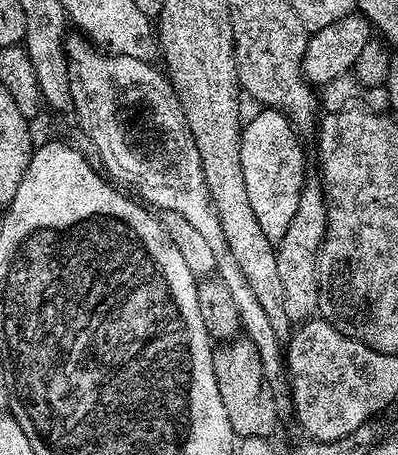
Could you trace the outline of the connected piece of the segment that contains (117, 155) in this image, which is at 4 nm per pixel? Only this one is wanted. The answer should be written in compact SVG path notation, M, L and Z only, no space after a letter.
M72 35L64 41L72 111L77 116L82 132L96 147L104 166L102 169L116 183L124 187L132 186L136 190L134 193L148 207L185 216L191 230L199 233L200 240L215 257L218 277L223 279L225 288L229 288L237 304L242 333L253 344L253 348L257 348L257 356L261 356L263 380L273 392L279 417L290 419L293 407L284 347L283 350L279 347L282 346L281 339L273 332L273 324L269 324L265 308L257 304L253 288L249 288L249 282L245 280L241 268L237 268L237 260L233 260L225 244L219 217L205 184L205 172L201 168L196 141L193 140L184 110L166 73L162 69L157 70L154 63L143 62L133 56L96 50L84 35Z

